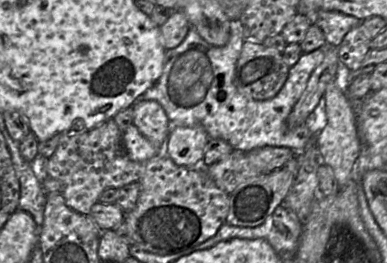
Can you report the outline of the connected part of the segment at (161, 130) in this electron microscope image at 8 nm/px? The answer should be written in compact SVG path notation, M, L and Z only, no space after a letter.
M137 101L133 105L133 124L156 149L165 148L171 123L157 101Z

